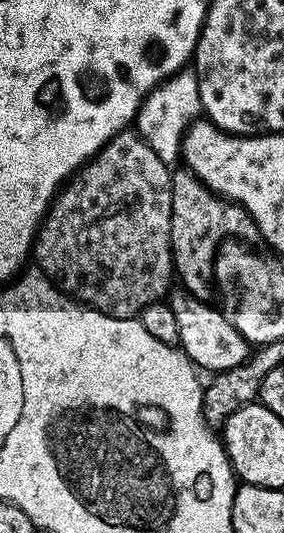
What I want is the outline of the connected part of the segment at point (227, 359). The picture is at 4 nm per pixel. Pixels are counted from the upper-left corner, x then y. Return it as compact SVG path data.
M188 293L180 294L171 299L171 306L179 325L179 347L187 358L202 372L209 371L208 373L226 371L246 362L251 354L251 344L240 334L230 316L208 307L208 302L195 299Z

